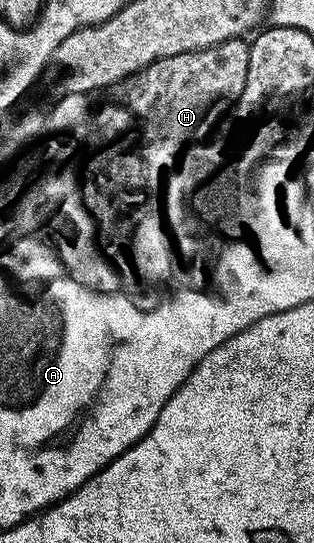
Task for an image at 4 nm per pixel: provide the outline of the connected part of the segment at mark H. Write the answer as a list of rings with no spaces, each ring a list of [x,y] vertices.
[[[231,38],[225,42],[214,44],[208,48],[201,50],[194,50],[182,52],[176,56],[166,56],[162,60],[154,60],[154,64],[150,64],[146,68],[142,68],[137,74],[131,74],[130,77],[125,78],[123,82],[119,83],[118,91],[120,90],[119,101],[127,106],[132,111],[137,119],[145,118],[148,122],[153,122],[160,131],[159,137],[174,151],[174,170],[180,173],[182,181],[188,185],[188,188],[195,188],[201,186],[202,183],[208,181],[210,178],[217,177],[221,173],[220,165],[228,158],[228,137],[231,136],[232,118],[228,113],[231,112],[235,106],[241,105],[240,97],[246,88],[246,68],[250,68],[250,52],[248,51],[249,43],[244,38]]]

